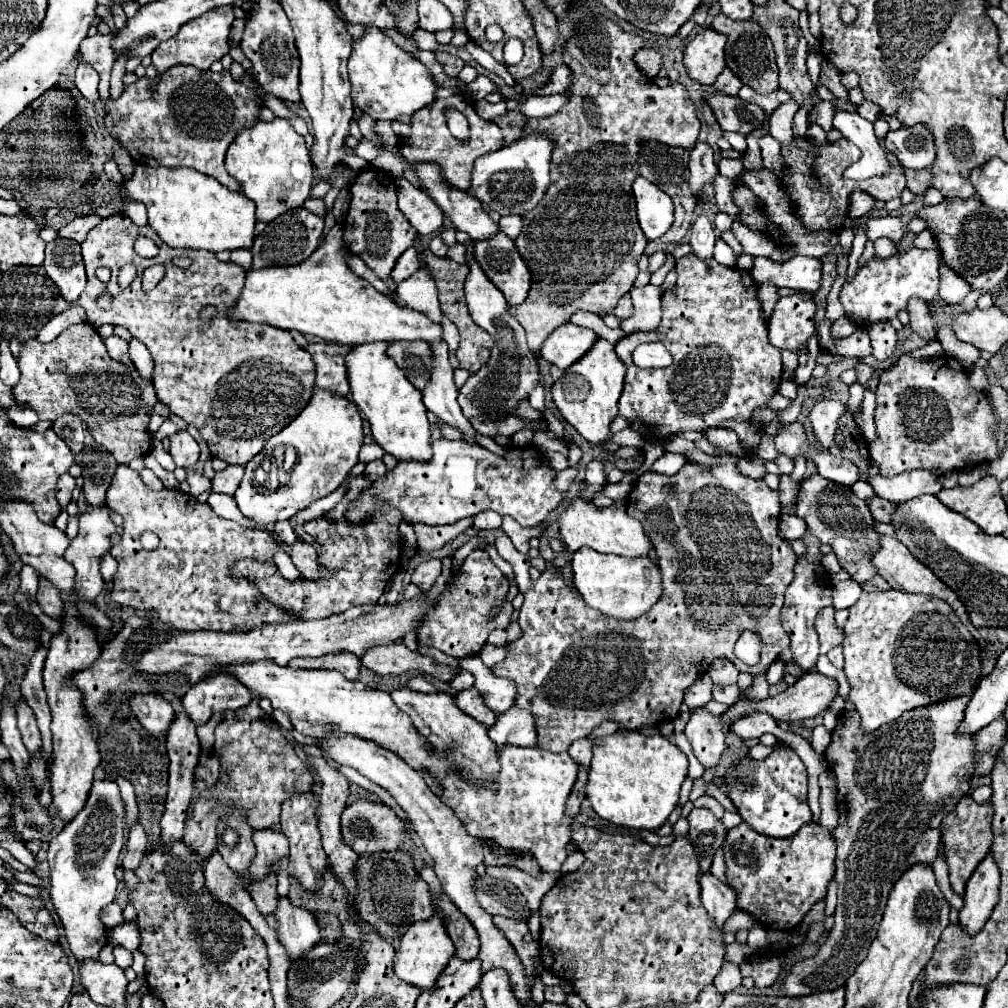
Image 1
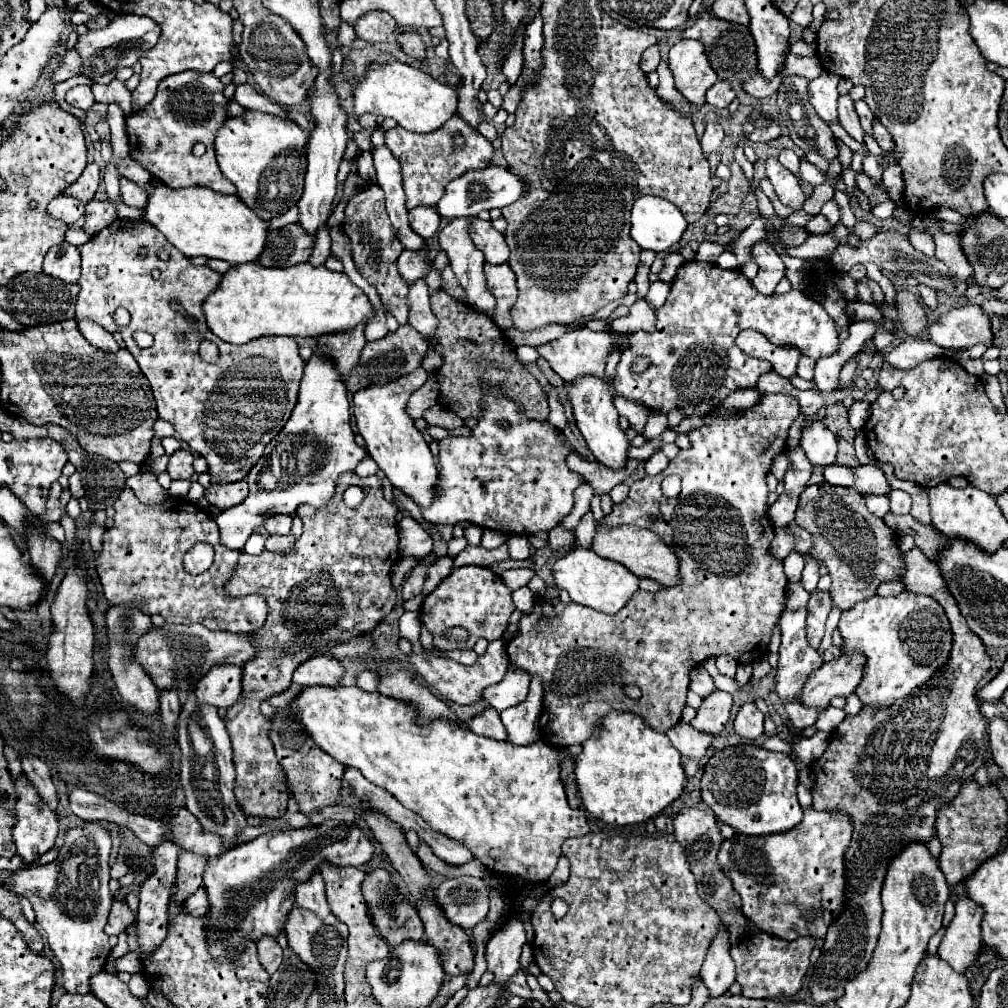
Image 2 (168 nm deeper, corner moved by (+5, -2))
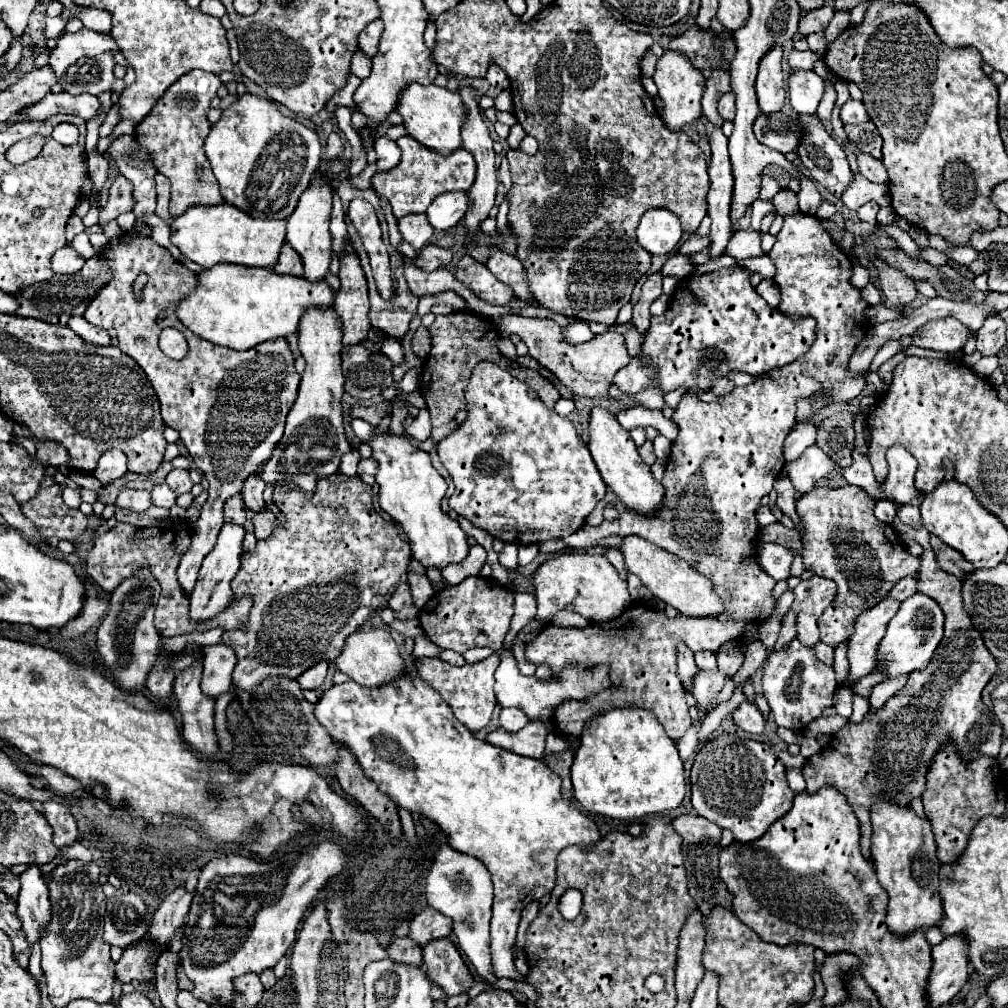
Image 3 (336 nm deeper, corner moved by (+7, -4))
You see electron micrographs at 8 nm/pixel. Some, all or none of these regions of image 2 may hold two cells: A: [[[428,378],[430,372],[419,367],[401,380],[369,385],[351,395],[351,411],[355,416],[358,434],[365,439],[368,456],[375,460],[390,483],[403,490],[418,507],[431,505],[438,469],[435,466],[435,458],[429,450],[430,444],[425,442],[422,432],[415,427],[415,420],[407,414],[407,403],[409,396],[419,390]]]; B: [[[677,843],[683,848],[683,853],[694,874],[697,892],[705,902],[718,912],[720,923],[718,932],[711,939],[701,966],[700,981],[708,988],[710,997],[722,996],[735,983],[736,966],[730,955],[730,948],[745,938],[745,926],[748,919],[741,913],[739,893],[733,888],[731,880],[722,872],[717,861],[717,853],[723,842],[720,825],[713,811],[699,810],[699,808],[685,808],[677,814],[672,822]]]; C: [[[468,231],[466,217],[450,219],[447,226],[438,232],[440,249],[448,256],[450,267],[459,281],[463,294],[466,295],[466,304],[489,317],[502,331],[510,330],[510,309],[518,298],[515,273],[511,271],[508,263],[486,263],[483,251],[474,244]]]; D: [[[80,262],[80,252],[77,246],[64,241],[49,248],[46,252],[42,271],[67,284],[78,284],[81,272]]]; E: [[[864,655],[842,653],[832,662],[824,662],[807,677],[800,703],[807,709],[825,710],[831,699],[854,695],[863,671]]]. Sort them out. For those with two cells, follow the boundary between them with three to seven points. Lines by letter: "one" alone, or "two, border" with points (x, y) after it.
A: one
B: two, border (720, 921), (727, 929), (729, 942), (732, 945)
C: two, border (486, 263), (483, 266), (483, 275), (486, 279), (487, 288), (495, 298), (493, 321)
D: one
E: one

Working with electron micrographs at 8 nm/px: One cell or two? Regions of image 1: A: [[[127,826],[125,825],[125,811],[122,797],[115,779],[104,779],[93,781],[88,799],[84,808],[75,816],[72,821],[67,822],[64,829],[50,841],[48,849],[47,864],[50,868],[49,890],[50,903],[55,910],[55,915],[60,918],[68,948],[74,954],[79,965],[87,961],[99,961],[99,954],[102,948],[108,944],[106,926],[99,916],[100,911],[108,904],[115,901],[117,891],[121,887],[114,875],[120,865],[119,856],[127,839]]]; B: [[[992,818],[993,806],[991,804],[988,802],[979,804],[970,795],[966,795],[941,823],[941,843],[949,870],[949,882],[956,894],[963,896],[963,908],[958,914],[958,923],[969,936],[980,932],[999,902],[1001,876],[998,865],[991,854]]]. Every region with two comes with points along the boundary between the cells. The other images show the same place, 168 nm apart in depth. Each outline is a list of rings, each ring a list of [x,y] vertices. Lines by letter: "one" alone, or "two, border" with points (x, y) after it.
A: one
B: two, border (990, 853), (975, 867), (967, 879), (963, 895)

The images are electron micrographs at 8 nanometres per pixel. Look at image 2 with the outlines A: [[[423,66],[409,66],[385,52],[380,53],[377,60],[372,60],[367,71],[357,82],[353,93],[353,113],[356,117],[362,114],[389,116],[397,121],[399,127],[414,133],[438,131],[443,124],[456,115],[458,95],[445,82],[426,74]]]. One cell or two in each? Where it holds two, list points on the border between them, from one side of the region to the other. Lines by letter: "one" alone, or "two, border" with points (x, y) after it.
A: one

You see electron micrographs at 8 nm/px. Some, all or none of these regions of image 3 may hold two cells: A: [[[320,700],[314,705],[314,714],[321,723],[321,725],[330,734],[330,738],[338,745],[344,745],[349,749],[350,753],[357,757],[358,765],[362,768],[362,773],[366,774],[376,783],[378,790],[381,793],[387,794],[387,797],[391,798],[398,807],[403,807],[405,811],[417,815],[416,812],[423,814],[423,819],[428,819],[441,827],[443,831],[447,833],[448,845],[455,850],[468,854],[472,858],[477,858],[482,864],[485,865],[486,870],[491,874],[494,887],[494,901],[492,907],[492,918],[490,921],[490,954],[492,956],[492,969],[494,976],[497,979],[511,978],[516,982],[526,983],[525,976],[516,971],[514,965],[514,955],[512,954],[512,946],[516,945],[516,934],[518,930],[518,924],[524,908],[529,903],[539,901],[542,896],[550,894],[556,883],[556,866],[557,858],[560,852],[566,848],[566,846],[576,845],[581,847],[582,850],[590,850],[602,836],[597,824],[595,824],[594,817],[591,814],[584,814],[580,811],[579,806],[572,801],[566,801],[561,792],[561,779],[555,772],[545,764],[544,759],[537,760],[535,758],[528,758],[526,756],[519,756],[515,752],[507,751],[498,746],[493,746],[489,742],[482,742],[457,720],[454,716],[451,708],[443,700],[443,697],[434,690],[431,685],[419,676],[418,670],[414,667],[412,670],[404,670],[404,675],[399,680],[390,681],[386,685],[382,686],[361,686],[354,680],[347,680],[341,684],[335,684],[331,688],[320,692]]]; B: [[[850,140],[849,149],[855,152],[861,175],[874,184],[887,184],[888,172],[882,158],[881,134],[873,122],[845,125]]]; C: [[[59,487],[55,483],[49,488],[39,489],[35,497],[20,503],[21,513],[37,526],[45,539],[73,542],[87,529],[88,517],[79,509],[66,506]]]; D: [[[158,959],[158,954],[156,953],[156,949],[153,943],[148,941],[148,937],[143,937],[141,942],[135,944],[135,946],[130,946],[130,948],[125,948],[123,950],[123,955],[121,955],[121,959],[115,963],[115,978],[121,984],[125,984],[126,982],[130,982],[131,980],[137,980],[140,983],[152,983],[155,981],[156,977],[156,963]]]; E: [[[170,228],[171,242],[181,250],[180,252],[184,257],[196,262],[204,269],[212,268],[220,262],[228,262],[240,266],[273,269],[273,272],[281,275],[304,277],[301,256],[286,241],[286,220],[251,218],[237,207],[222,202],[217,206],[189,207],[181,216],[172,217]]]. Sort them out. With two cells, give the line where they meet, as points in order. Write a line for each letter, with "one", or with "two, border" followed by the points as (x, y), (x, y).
A: one
B: two, border (851, 143), (857, 150), (881, 160)
C: one
D: one
E: two, border (285, 240), (282, 243), (280, 253), (273, 268)

